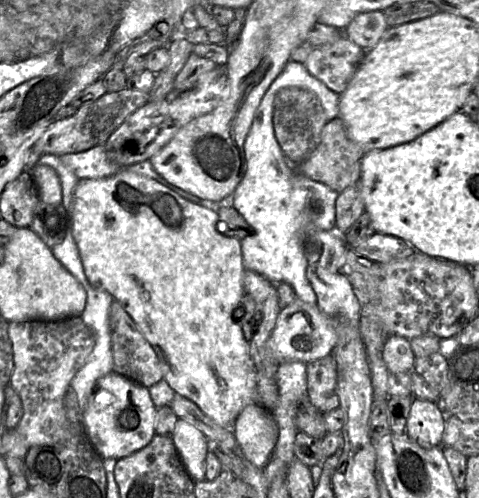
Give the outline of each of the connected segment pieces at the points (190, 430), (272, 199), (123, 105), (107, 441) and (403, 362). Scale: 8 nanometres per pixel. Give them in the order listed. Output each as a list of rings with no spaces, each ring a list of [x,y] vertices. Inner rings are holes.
[[[178,419],[171,435],[181,461],[195,481],[205,480],[207,439],[204,434],[183,419]]]
[[[289,60],[255,111],[244,143],[246,170],[233,193],[233,208],[252,228],[252,233],[240,241],[245,270],[254,271],[275,285],[287,283],[295,291],[296,298],[316,305],[317,297],[306,276],[304,241],[313,231],[337,231],[336,200],[339,193],[295,171],[281,150],[273,125],[274,100],[280,90],[288,87],[314,93],[328,122],[339,118],[340,95],[312,76],[304,64]]]
[[[128,87],[118,92],[105,92],[99,99],[82,105],[71,117],[54,121],[34,143],[34,150],[41,154],[64,155],[80,153],[99,144],[104,145],[131,114],[148,102],[149,92]]]
[[[114,371],[99,378],[83,413],[90,442],[102,458],[121,459],[147,446],[155,432],[157,408],[148,388]]]
[[[388,335],[383,348],[383,360],[389,373],[410,373],[414,369],[416,357],[408,339]]]

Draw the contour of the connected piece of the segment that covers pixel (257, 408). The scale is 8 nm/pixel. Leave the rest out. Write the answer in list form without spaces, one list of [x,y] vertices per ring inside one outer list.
[[[250,404],[238,415],[233,432],[241,455],[257,468],[264,468],[269,462],[278,439],[278,428],[270,411],[261,404]]]

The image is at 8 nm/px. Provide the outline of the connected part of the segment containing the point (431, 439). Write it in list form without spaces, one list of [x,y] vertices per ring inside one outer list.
[[[413,398],[406,434],[421,448],[442,447],[446,417],[437,402]]]

